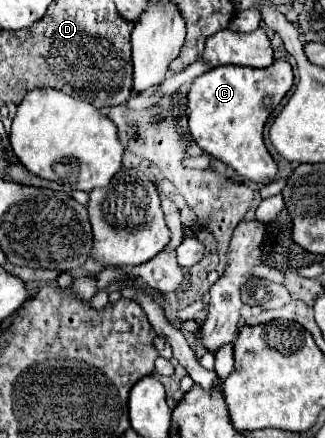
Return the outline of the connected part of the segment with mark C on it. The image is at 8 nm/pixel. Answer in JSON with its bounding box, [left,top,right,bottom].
[189,57,293,183]

